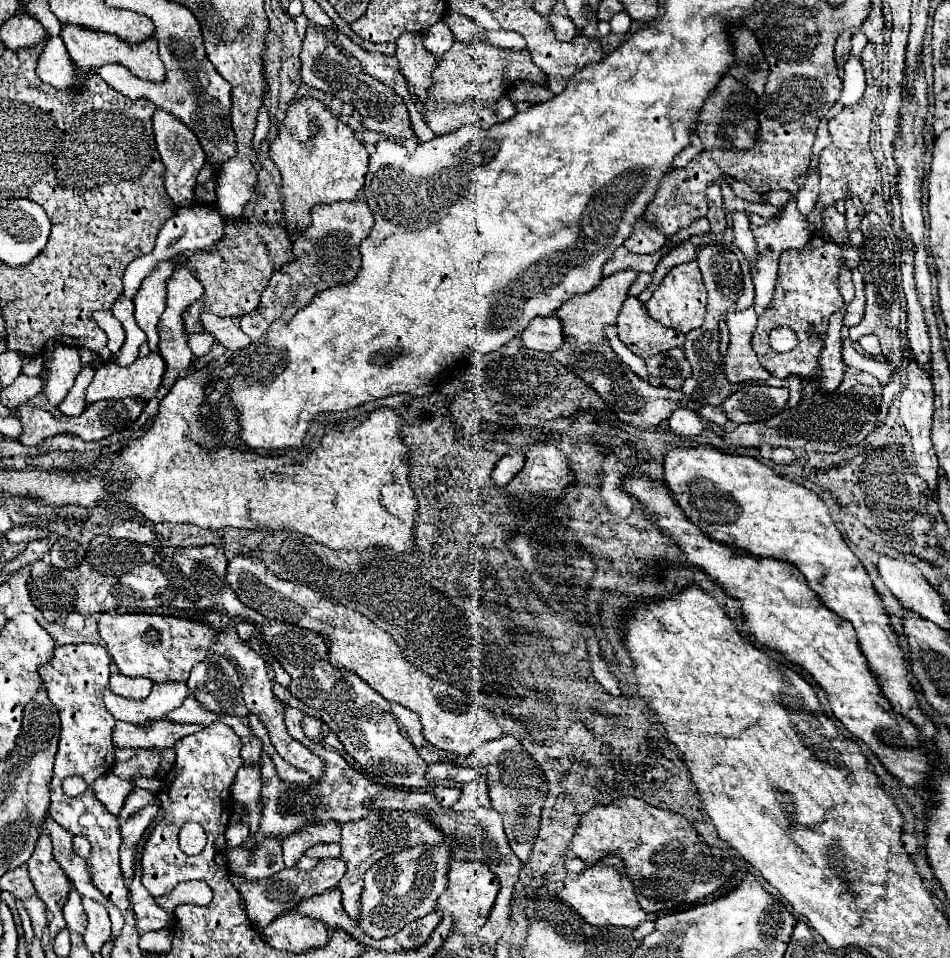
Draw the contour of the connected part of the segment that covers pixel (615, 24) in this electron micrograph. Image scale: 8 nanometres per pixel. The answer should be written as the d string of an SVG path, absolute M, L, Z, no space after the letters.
M618 13L610 19L610 27L612 27L612 33L626 33L630 29L630 23L632 19L628 17L628 13Z

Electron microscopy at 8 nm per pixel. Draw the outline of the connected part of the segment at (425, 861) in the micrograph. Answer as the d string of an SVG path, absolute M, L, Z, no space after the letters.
M442 843L438 847L426 847L426 845L420 847L414 859L412 857L404 859L404 855L400 853L396 865L380 865L380 863L372 865L364 875L360 929L374 939L384 939L398 933L404 925L416 921L418 917L434 911L438 897L444 893L448 885L450 861L452 861L450 845Z

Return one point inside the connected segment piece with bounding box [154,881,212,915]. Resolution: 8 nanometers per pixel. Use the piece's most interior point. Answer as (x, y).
(197, 892)

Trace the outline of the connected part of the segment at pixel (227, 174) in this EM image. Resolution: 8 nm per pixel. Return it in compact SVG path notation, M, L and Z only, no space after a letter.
M250 155L226 161L218 173L218 205L222 217L238 219L256 195L256 169Z

